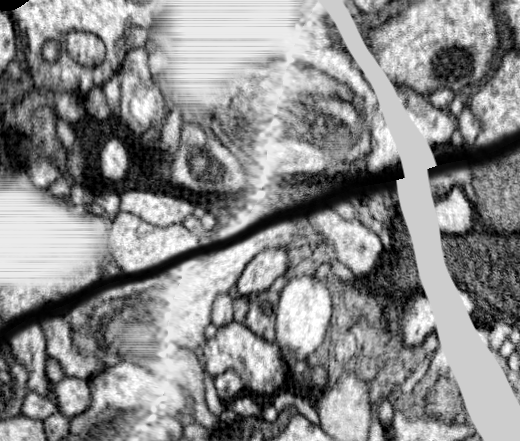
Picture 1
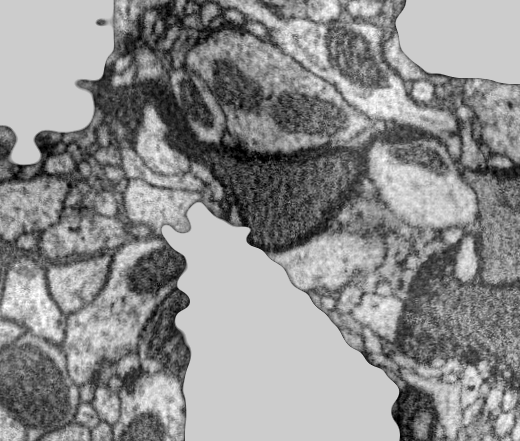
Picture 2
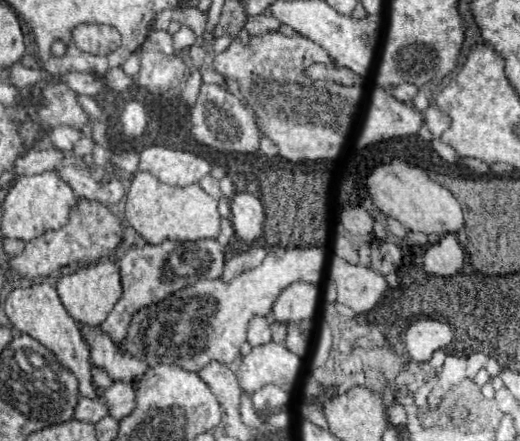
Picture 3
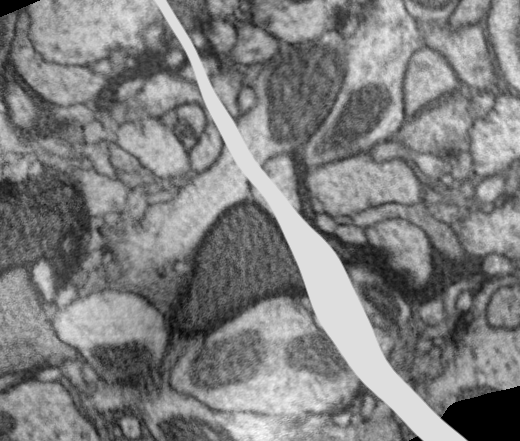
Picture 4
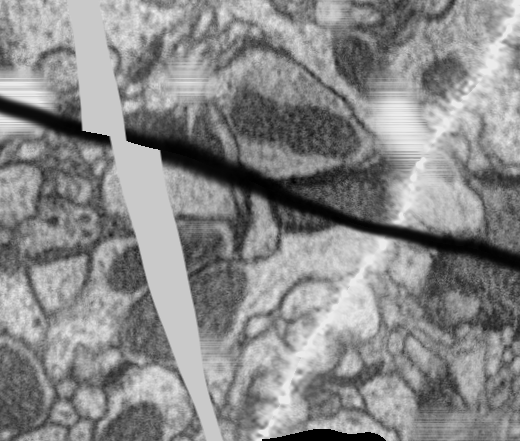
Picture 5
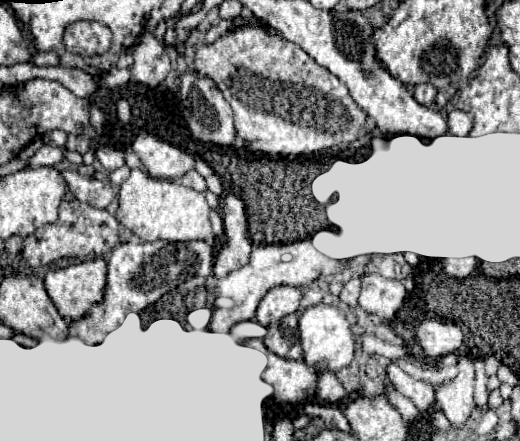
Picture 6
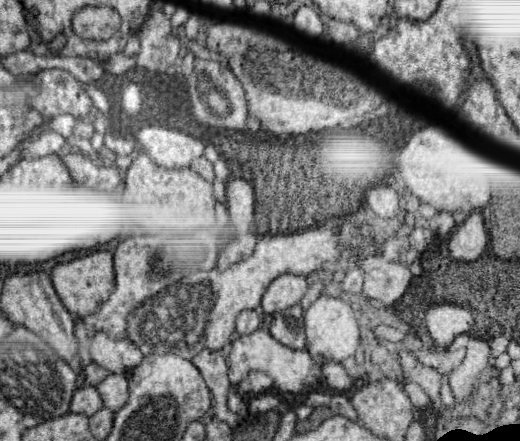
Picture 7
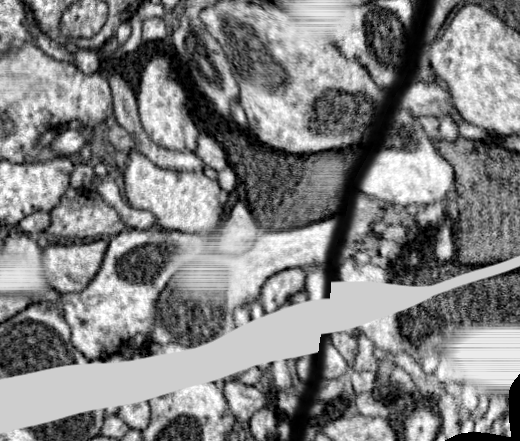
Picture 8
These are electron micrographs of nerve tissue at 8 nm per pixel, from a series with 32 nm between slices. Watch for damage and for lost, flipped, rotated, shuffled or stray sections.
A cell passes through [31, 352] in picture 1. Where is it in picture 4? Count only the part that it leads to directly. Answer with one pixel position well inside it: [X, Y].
[465, 48]

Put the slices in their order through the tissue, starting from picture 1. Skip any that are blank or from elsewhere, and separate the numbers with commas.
1, 3, 7, 6, 5, 2, 4, 8

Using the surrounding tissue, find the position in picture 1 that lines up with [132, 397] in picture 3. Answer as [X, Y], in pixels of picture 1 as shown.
[86, 394]

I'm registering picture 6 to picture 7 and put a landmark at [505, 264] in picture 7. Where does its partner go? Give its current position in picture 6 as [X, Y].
[496, 282]

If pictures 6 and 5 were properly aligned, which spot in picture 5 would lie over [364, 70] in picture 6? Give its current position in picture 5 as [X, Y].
[368, 90]

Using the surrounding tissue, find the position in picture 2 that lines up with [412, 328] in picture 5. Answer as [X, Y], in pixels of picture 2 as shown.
[383, 360]

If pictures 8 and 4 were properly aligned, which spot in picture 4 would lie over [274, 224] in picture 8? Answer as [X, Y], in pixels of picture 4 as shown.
[243, 210]

